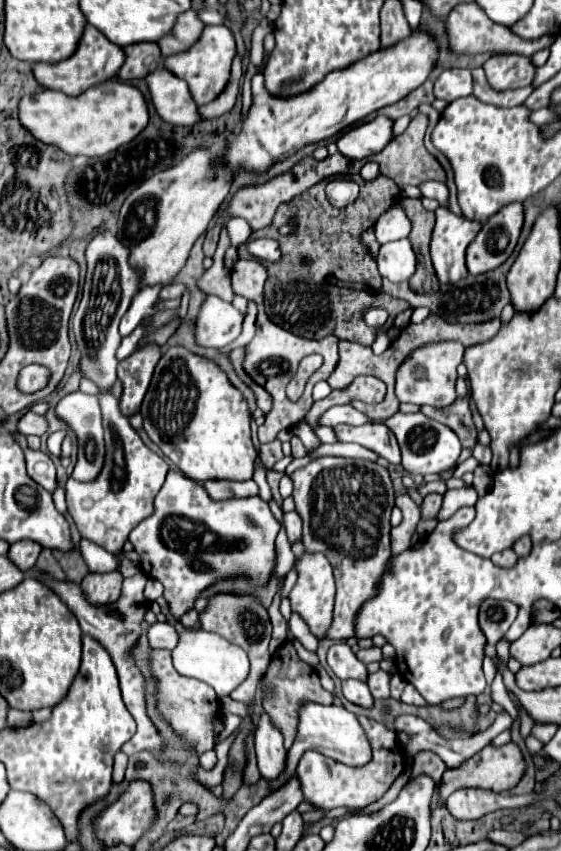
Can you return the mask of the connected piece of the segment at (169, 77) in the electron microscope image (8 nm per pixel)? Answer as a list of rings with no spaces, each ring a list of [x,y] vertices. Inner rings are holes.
[[[161,67],[145,79],[149,83],[153,105],[163,121],[181,127],[193,127],[203,121],[199,107],[193,101],[193,95],[189,93],[189,87],[183,79]]]

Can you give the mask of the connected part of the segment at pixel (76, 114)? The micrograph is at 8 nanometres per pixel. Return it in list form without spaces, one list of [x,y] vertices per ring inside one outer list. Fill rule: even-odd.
[[[105,81],[101,85],[87,89],[79,97],[69,97],[61,91],[49,91],[49,89],[39,91],[35,95],[27,95],[21,99],[19,115],[23,127],[27,127],[31,135],[35,135],[39,141],[57,145],[61,151],[69,155],[87,155],[87,157],[103,157],[111,151],[117,151],[121,145],[131,143],[131,139],[135,139],[149,123],[149,107],[143,93],[137,87],[123,81]]]

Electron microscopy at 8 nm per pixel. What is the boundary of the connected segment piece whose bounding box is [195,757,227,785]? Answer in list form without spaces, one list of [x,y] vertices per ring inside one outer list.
[[[217,757],[217,765],[213,769],[203,769],[201,765],[197,765],[195,777],[197,777],[197,781],[207,783],[207,785],[219,785],[223,779],[225,765],[227,765],[227,757]]]

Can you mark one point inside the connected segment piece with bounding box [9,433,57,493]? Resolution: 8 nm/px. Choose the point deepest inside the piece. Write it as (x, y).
(40, 467)

